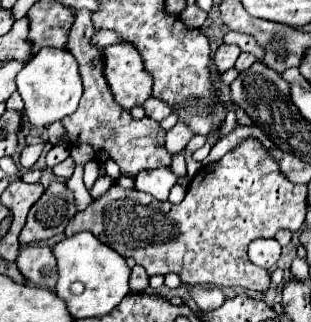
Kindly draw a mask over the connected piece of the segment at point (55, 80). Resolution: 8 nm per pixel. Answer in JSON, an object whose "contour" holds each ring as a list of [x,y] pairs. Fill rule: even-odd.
{"contour":[[[42,48],[16,76],[18,94],[24,102],[24,114],[32,126],[48,126],[78,108],[82,96],[82,80],[74,56],[60,48]]]}

